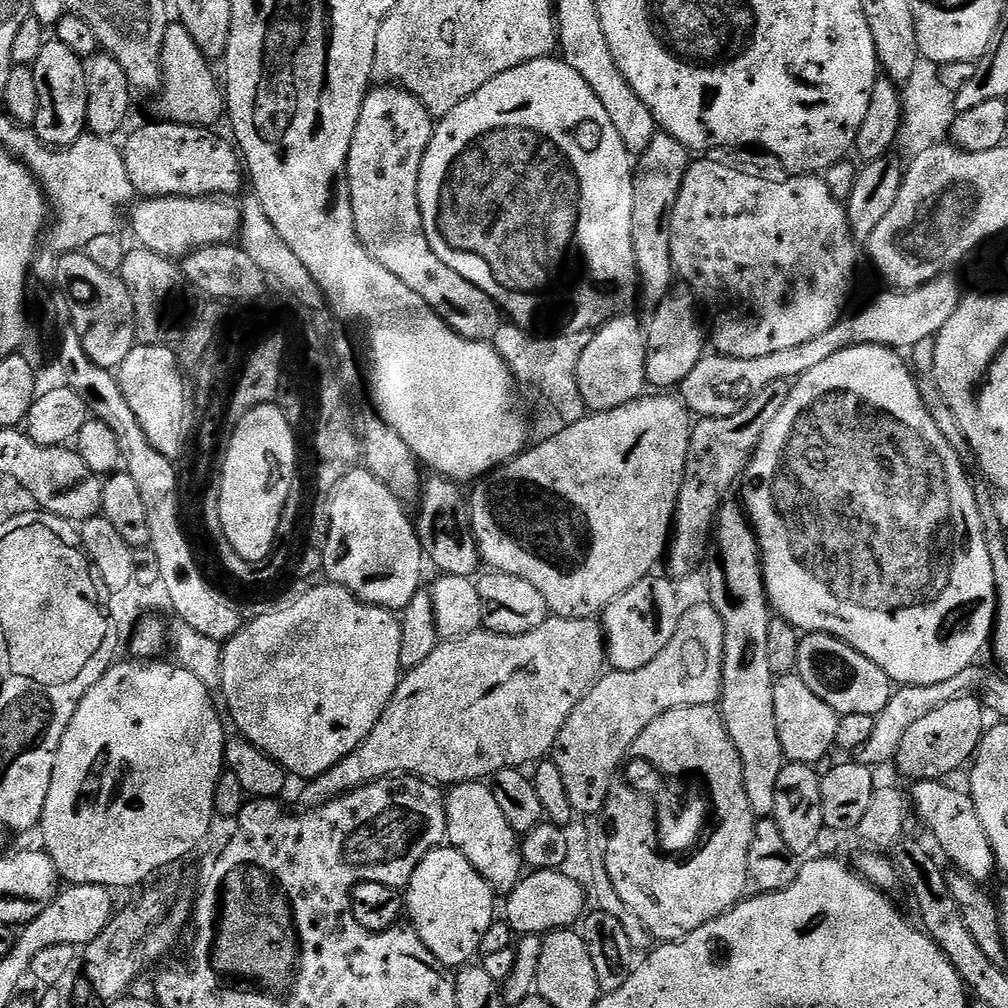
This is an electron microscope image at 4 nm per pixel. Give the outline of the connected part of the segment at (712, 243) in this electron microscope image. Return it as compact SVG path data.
M696 158L688 165L688 173L682 182L682 190L678 190L678 202L674 202L674 210L670 218L670 254L672 255L672 271L683 283L691 286L701 297L709 296L720 303L724 313L720 316L720 325L714 328L715 351L721 356L730 358L766 358L766 354L774 354L781 350L790 350L801 342L810 342L810 338L818 338L825 330L830 330L846 315L844 308L852 296L852 283L856 280L856 247L858 241L853 236L851 224L847 218L847 210L841 201L834 198L827 182L816 174L792 174L789 180L763 180L760 176L751 176L740 168L731 168L720 160L712 158Z

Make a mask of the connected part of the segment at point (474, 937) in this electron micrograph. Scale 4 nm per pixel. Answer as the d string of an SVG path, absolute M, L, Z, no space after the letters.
M451 846L430 850L420 862L406 887L406 916L421 936L430 954L449 969L456 970L479 953L482 934L497 919L497 893L470 866L468 859Z

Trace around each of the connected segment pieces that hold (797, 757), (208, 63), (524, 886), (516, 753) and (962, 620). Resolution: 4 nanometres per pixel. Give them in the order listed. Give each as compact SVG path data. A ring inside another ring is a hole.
M781 675L775 681L774 718L778 722L778 742L782 742L785 761L816 766L828 751L836 748L840 716L798 675Z
M179 22L169 23L162 46L162 91L160 112L165 121L174 124L197 124L200 128L212 128L226 116L226 92L218 79L213 61L198 50L198 42L190 38L186 26Z
M559 869L534 870L522 876L514 890L507 893L506 913L504 918L513 933L547 935L555 930L571 927L583 917L586 906L587 891L581 882L564 875Z
M549 615L548 619L542 622L542 626L538 626L526 634L503 636L497 632L481 630L474 634L466 634L457 640L440 642L434 652L424 662L418 665L418 667L411 669L401 679L400 684L396 688L394 698L390 698L382 718L378 718L374 730L370 730L368 737L349 756L342 758L342 762L330 766L330 770L326 770L321 776L307 781L303 785L305 787L304 793L300 796L301 802L304 803L303 807L305 809L319 808L321 804L326 804L337 796L344 796L347 792L353 792L355 788L361 788L363 784L382 780L385 776L398 776L401 774L419 776L421 780L427 780L437 786L451 786L454 784L465 784L471 780L484 782L498 770L506 770L507 768L523 769L525 767L524 764L529 764L529 766L535 765L551 753L553 746L556 744L558 734L566 722L566 718L570 718L574 706L578 706L578 702L582 702L584 695L596 685L605 668L606 645L604 642L604 629L595 619L575 620L574 618Z
M851 348L842 350L834 354L834 358L826 358L826 362L821 362L814 370L810 370L808 375L800 377L792 385L790 398L786 398L786 406L778 410L774 422L766 426L762 438L758 442L752 459L748 462L748 470L744 484L744 500L742 507L748 514L748 519L755 530L757 538L760 539L760 560L764 563L764 589L768 591L768 603L774 609L775 615L787 620L801 633L825 632L842 642L846 642L854 650L858 650L870 662L874 662L893 680L897 685L903 686L913 684L914 686L930 686L934 682L946 682L946 678L954 678L954 674L962 674L962 670L973 667L980 656L980 651L993 639L993 623L996 620L996 584L994 580L994 568L990 562L990 552L986 548L986 538L984 537L984 520L980 517L978 502L976 501L976 489L973 482L968 481L968 476L964 473L965 461L955 452L937 429L933 419L928 416L927 408L923 405L917 388L917 377L911 367L904 366L900 374L892 372L888 364L896 360L897 353L888 348L872 348L865 350L862 348Z

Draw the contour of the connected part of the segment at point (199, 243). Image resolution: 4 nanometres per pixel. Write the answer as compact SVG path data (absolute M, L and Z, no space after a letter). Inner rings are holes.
M153 196L141 199L130 208L135 243L169 258L183 258L207 244L227 244L241 231L241 209L232 203L231 199L215 196Z

